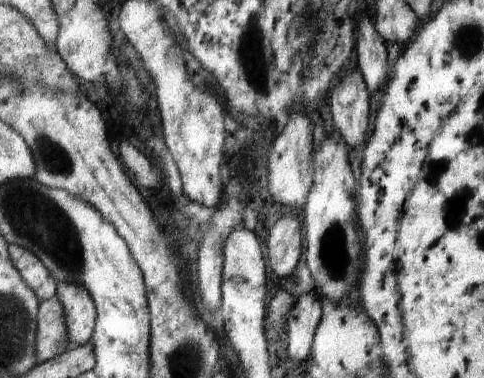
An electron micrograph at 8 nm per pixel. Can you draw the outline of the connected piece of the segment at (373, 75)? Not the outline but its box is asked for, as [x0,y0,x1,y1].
[357,17,387,91]

